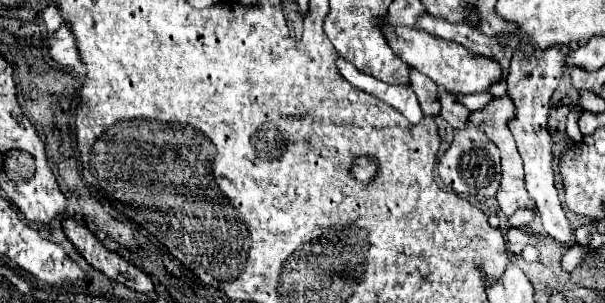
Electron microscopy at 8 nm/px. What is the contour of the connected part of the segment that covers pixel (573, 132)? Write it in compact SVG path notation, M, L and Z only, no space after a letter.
M574 107L574 109L568 113L568 123L566 123L566 135L568 135L572 141L576 141L576 143L582 141L582 133L580 133L580 129L578 129L580 111L582 111L580 107Z

